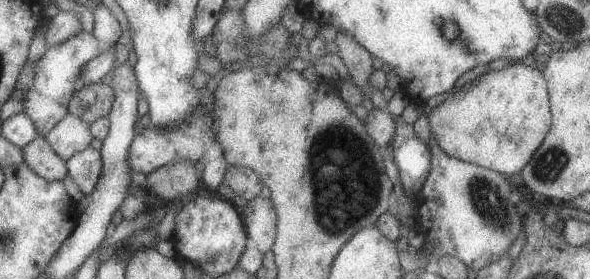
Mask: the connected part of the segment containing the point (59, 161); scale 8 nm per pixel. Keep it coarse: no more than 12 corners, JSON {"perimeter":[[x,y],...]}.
{"perimeter":[[40,135],[26,162],[49,181],[70,177],[68,161]]}

